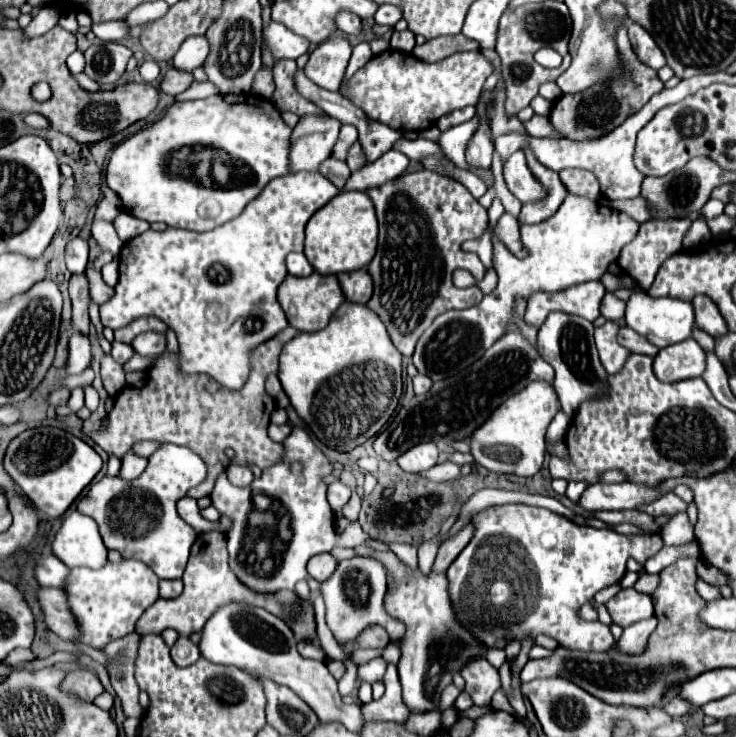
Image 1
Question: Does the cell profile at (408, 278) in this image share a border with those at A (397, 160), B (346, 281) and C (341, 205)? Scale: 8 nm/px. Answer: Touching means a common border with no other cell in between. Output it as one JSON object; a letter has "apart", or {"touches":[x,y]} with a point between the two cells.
{"A":{"touches":[386,181]},"B":{"touches":[372,284]},"C":{"touches":[378,227]}}

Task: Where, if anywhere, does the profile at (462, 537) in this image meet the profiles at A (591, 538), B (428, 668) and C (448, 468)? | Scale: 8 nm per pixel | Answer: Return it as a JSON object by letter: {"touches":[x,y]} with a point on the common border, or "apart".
{"A":{"touches":[463,548]},"B":{"touches":[438,572]},"C":"apart"}

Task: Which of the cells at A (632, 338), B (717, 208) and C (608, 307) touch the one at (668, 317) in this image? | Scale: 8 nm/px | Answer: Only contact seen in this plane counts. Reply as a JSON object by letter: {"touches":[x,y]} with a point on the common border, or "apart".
{"A":{"touches":[642,336]},"B":"apart","C":{"touches":[624,309]}}

